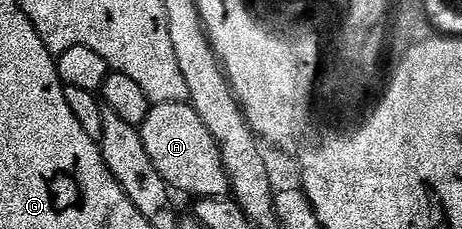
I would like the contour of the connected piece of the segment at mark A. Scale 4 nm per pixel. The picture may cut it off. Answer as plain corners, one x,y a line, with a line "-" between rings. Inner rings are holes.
189,102
153,104
140,130
144,149
148,149
148,157
152,157
152,165
156,165
160,177
164,177
166,184
175,192
187,191
193,197
222,197
230,191
230,178
226,176
216,141

